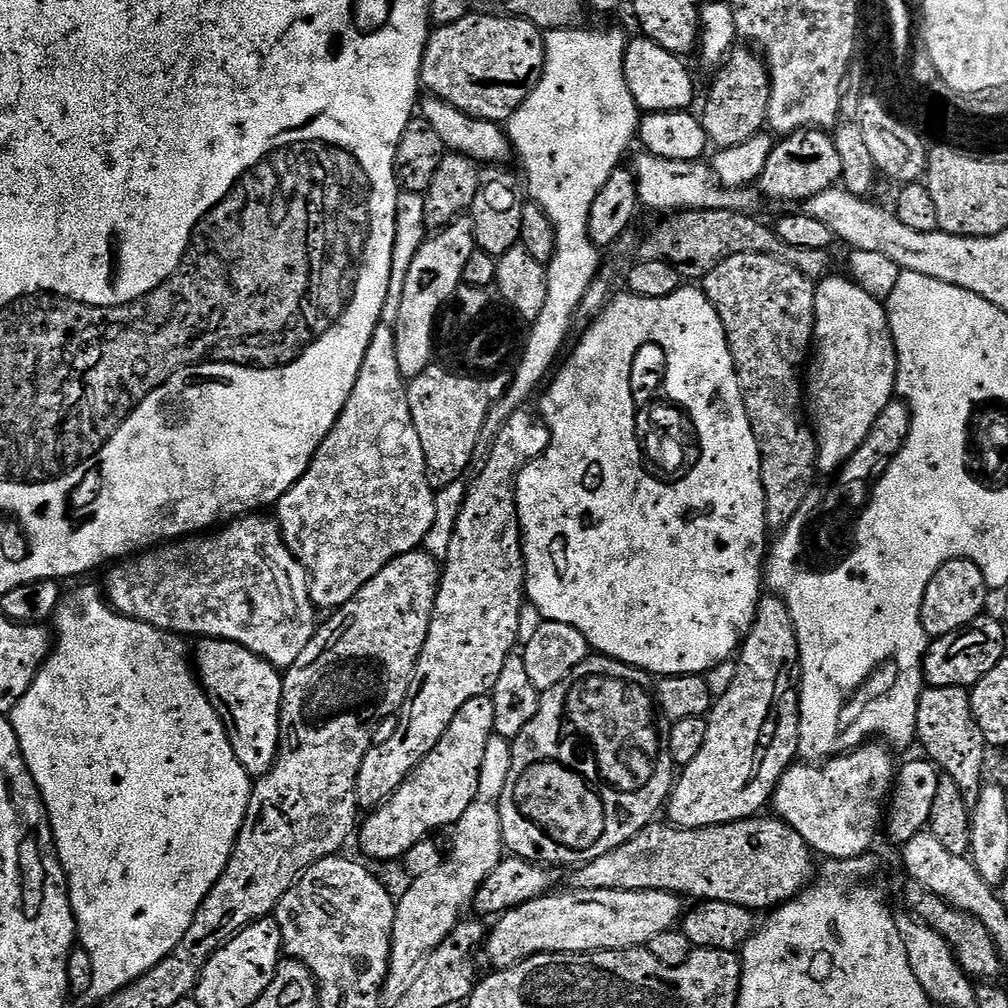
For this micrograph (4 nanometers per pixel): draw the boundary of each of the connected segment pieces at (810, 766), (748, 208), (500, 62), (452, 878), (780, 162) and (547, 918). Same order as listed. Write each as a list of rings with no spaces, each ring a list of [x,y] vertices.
[[[884,742],[861,744],[853,752],[834,756],[823,762],[794,762],[782,774],[770,808],[779,819],[785,820],[812,849],[813,853],[829,860],[853,860],[865,855],[876,840],[876,831],[881,831],[886,816],[886,805],[896,783],[898,760],[892,757],[893,749]]]
[[[640,154],[634,167],[636,189],[643,207],[653,208],[659,214],[675,214],[681,210],[718,210],[725,208],[731,212],[755,213],[756,203],[762,200],[761,193],[746,188],[726,188],[717,180],[715,173],[707,163],[695,160],[671,160]]]
[[[464,14],[460,21],[437,27],[429,35],[420,67],[421,85],[467,116],[506,122],[542,78],[544,37],[541,29],[517,16]]]
[[[476,799],[454,825],[452,834],[452,853],[443,857],[439,870],[412,880],[396,900],[388,977],[384,980],[382,997],[385,1005],[398,1002],[414,986],[414,978],[418,978],[421,968],[428,963],[428,955],[461,923],[464,907],[475,901],[476,891],[505,855],[500,810],[493,801]]]
[[[806,128],[802,132],[793,132],[785,136],[773,147],[770,158],[758,181],[758,188],[765,197],[781,200],[784,204],[799,205],[805,200],[822,194],[828,188],[841,183],[842,158],[838,158],[836,144],[827,131],[818,128]]]
[[[567,891],[510,908],[495,921],[482,948],[483,955],[485,952],[492,959],[493,969],[512,968],[544,952],[602,952],[644,946],[654,934],[677,927],[682,916],[682,900],[675,892]]]

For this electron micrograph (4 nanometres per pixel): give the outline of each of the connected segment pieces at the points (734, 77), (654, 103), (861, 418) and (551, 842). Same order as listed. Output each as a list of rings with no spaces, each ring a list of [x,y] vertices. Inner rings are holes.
[[[736,46],[724,57],[723,64],[715,72],[716,77],[712,80],[712,89],[708,92],[708,101],[704,104],[704,116],[702,115],[709,141],[717,149],[721,149],[738,146],[761,135],[762,129],[768,123],[772,89],[772,77],[767,63],[751,47]]]
[[[647,38],[639,39],[629,39],[624,49],[624,73],[637,108],[644,114],[683,112],[691,109],[696,88],[692,85],[692,76],[684,65],[685,61],[679,56],[670,54],[670,50],[662,50],[658,42]]]
[[[829,274],[816,284],[816,297],[814,298],[816,331],[814,333],[814,347],[810,352],[810,363],[806,368],[806,415],[810,421],[812,434],[816,437],[816,467],[821,473],[832,472],[832,474],[839,473],[850,458],[850,454],[854,454],[854,450],[858,450],[858,446],[862,446],[866,434],[870,434],[870,426],[874,426],[874,422],[878,422],[878,414],[882,414],[882,410],[886,410],[888,403],[894,399],[896,390],[896,347],[890,330],[887,307],[881,301],[871,297],[866,290],[860,288],[847,275],[844,275],[845,277],[836,275]]]
[[[589,654],[580,665],[570,670],[556,686],[542,692],[540,705],[538,706],[538,714],[534,714],[534,718],[530,718],[530,722],[526,722],[526,726],[522,726],[522,730],[518,733],[515,740],[511,741],[512,761],[510,762],[510,776],[516,776],[516,778],[511,778],[512,782],[518,780],[518,784],[516,784],[516,798],[518,798],[520,806],[524,808],[524,812],[530,812],[530,810],[534,810],[536,806],[540,806],[540,814],[536,814],[538,810],[534,810],[534,818],[526,818],[526,820],[532,822],[532,824],[540,824],[540,826],[542,826],[542,824],[550,824],[552,830],[556,828],[556,838],[552,838],[552,836],[548,838],[548,836],[542,834],[542,838],[536,838],[536,842],[540,842],[540,844],[528,844],[526,840],[518,840],[518,838],[516,838],[516,840],[510,840],[516,848],[522,850],[522,854],[526,854],[526,860],[532,861],[535,856],[542,856],[542,858],[546,858],[546,866],[557,866],[556,864],[563,864],[564,866],[589,864],[590,862],[594,862],[594,858],[602,858],[602,854],[610,854],[610,850],[614,850],[618,847],[618,842],[627,842],[627,838],[618,836],[620,832],[626,832],[626,834],[630,834],[630,838],[634,838],[634,834],[638,834],[646,825],[653,823],[653,821],[657,819],[656,811],[658,811],[659,808],[661,811],[661,809],[665,807],[670,795],[670,784],[667,784],[668,776],[664,771],[670,768],[670,764],[667,759],[662,758],[662,732],[656,729],[654,722],[658,705],[650,688],[644,685],[644,680],[646,680],[646,674],[641,668],[634,668],[631,664],[624,664],[620,660],[612,660],[609,656]],[[584,798],[588,798],[588,806],[586,806],[588,810],[594,810],[594,812],[596,812],[596,810],[626,810],[628,814],[626,814],[624,818],[622,818],[622,816],[618,818],[618,826],[620,826],[620,828],[616,826],[616,822],[610,822],[610,820],[608,820],[608,826],[606,826],[604,836],[598,840],[598,844],[596,844],[590,852],[586,852],[586,856],[578,856],[578,854],[570,856],[566,848],[560,850],[560,848],[556,848],[556,846],[564,844],[564,846],[568,846],[568,848],[588,848],[588,846],[592,846],[592,842],[598,838],[598,834],[600,834],[600,830],[602,830],[602,818],[600,818],[600,816],[596,816],[596,818],[592,820],[592,826],[588,824],[588,820],[584,820]]]

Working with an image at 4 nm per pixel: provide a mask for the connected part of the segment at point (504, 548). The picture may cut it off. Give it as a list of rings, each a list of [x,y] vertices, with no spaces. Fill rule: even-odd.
[[[528,411],[515,412],[501,426],[495,440],[491,441],[489,448],[492,449],[489,450],[480,473],[473,478],[472,484],[470,480],[467,485],[464,505],[450,538],[448,555],[442,561],[440,587],[436,589],[426,646],[422,646],[422,654],[412,675],[412,685],[408,688],[408,696],[395,721],[396,729],[384,741],[381,739],[373,743],[366,758],[362,758],[362,770],[358,770],[356,798],[361,809],[371,810],[393,796],[404,779],[420,765],[422,758],[426,758],[426,754],[430,754],[430,750],[438,746],[442,734],[446,734],[450,722],[454,722],[454,714],[458,714],[458,710],[462,710],[462,706],[466,706],[470,698],[491,693],[494,682],[498,682],[498,674],[502,674],[502,666],[506,666],[506,658],[513,655],[515,648],[512,647],[517,647],[522,621],[520,607],[526,604],[526,593],[524,550],[520,519],[516,513],[516,475],[531,460],[538,459],[552,440],[544,421],[535,411]]]

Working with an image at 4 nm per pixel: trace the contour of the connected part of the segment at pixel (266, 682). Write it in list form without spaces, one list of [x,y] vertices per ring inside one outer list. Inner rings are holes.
[[[204,638],[194,648],[194,672],[198,683],[216,707],[242,770],[253,778],[265,776],[280,749],[280,707],[284,676],[270,661],[229,640]]]

